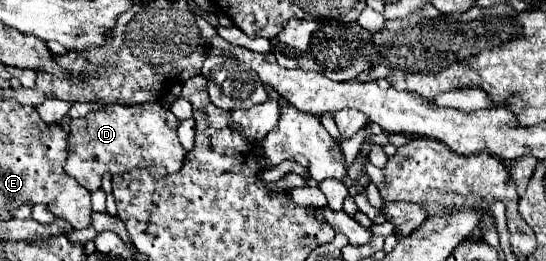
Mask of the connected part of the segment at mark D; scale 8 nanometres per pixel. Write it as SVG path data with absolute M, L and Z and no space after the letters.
M159 102L135 106L101 106L97 114L71 122L65 172L77 178L77 182L87 190L101 188L101 176L105 172L123 174L133 168L149 168L155 178L173 174L183 166L187 154L177 138L177 128L179 120Z

